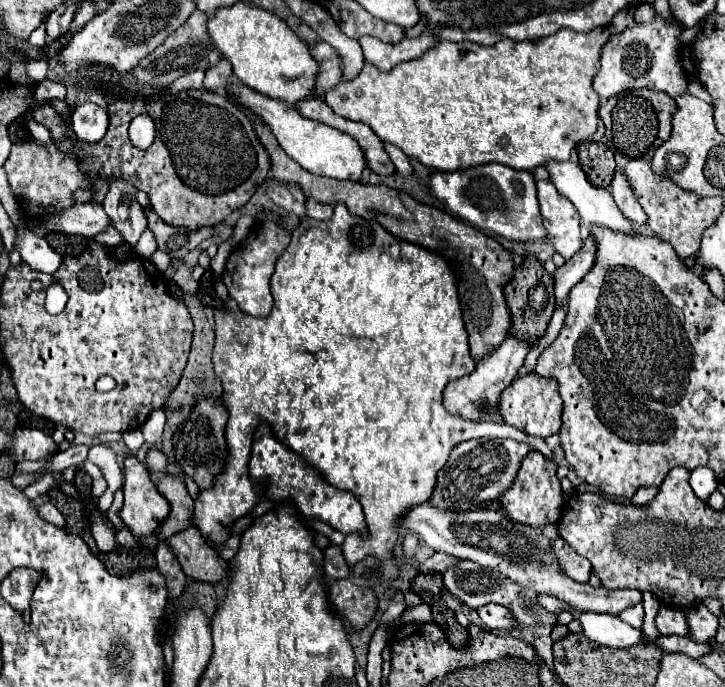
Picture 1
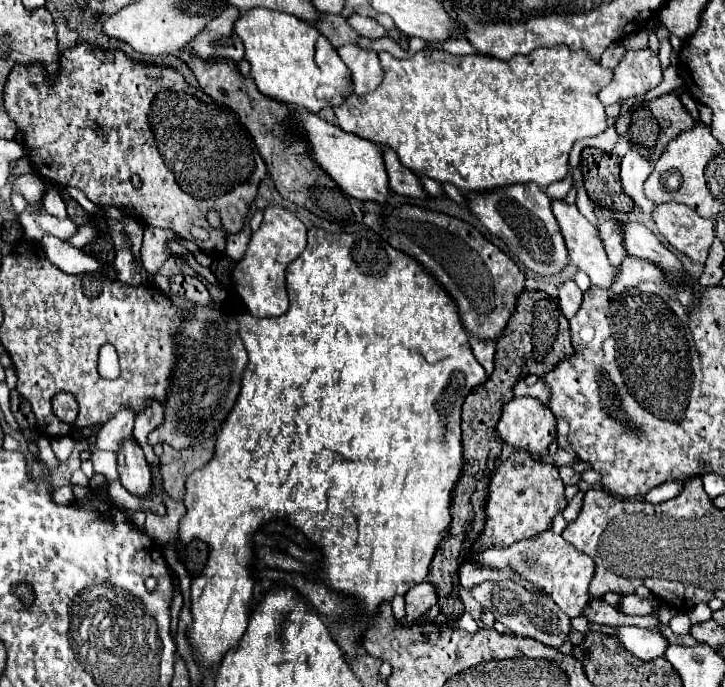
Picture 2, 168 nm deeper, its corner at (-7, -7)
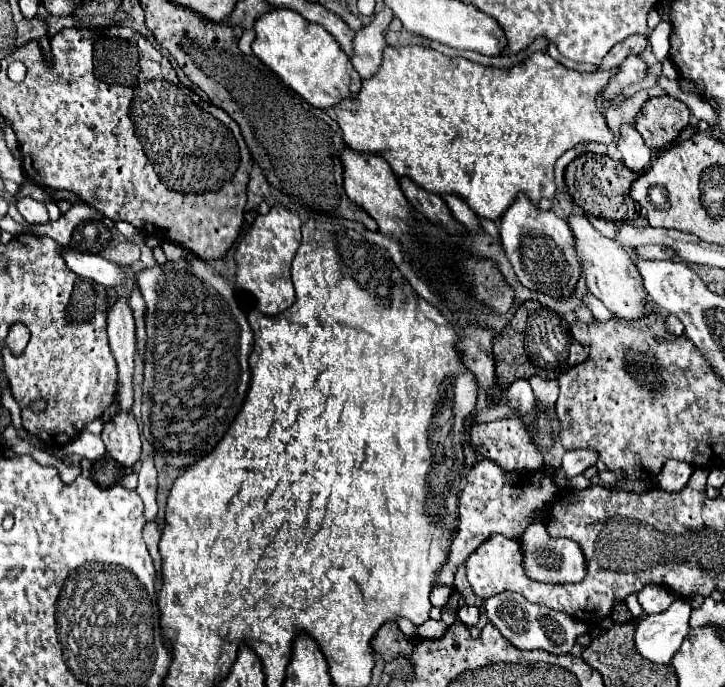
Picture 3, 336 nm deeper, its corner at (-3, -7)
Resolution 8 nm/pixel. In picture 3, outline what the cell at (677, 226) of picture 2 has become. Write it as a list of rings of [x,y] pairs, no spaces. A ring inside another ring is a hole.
[[[643,245],[633,249],[633,253],[641,255],[643,259],[671,259],[675,255],[669,247],[663,247],[663,245]]]

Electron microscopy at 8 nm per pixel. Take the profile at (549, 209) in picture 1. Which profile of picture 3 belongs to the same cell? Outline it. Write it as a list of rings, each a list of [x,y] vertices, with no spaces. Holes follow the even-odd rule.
[[[569,215],[567,225],[571,225],[571,231],[575,237],[575,251],[577,251],[577,259],[581,263],[589,293],[593,293],[599,301],[603,301],[603,305],[617,317],[637,319],[637,317],[651,313],[653,303],[649,301],[649,295],[643,289],[641,275],[635,269],[635,263],[631,261],[627,251],[621,245],[617,245],[613,239],[603,237],[589,223],[585,215]]]

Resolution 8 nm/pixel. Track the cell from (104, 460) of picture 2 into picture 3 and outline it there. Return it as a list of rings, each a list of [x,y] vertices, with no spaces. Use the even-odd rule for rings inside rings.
[[[79,433],[71,443],[67,443],[65,447],[59,447],[55,449],[55,457],[69,457],[69,455],[79,455],[79,457],[85,457],[89,459],[91,463],[99,461],[105,457],[105,445],[101,441],[99,435],[93,435],[93,433]]]

